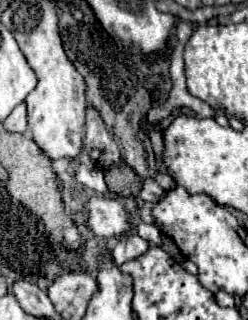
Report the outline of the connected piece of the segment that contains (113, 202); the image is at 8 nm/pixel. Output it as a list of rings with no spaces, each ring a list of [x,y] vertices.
[[[90,198],[88,200],[88,226],[96,236],[112,238],[130,230],[126,208],[116,198]]]

